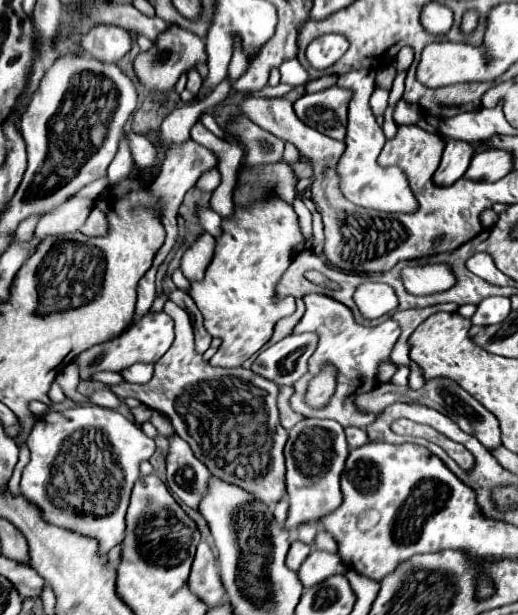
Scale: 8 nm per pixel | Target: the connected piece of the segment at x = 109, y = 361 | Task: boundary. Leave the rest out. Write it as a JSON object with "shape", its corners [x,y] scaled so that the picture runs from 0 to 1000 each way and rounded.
{"shape":[[[288,507],[253,533],[253,543],[234,543],[222,553],[210,553],[207,566],[187,566],[183,572],[160,572],[145,585],[153,592],[156,615],[172,618],[172,611],[180,605],[191,605],[191,602],[234,605],[237,598],[245,598],[261,589],[303,589],[326,569],[330,556],[334,556],[334,524],[330,524],[330,517],[322,517],[319,507],[303,507],[303,511]]]}

